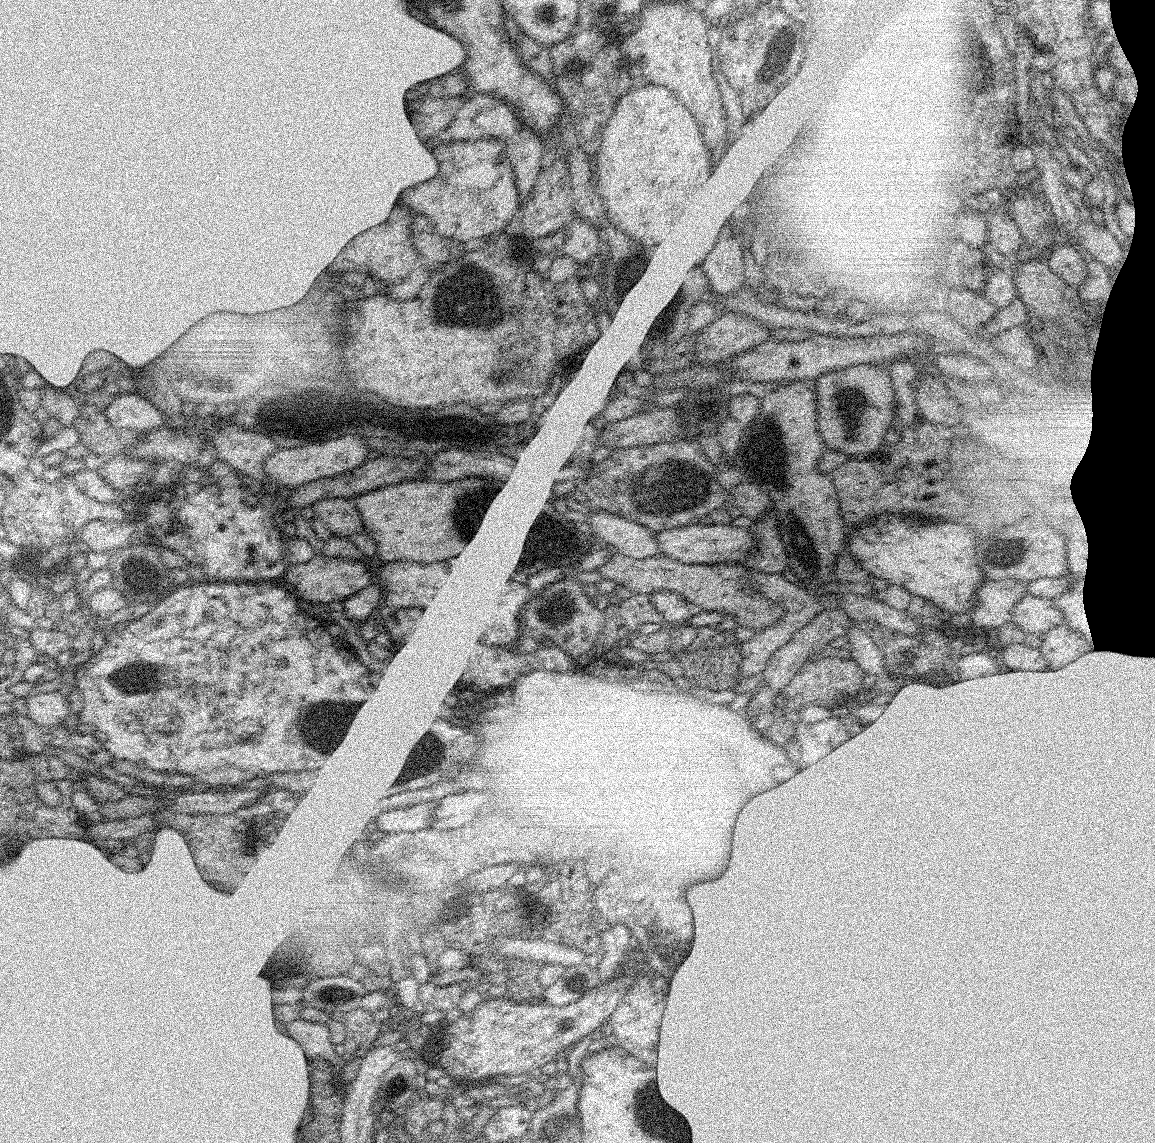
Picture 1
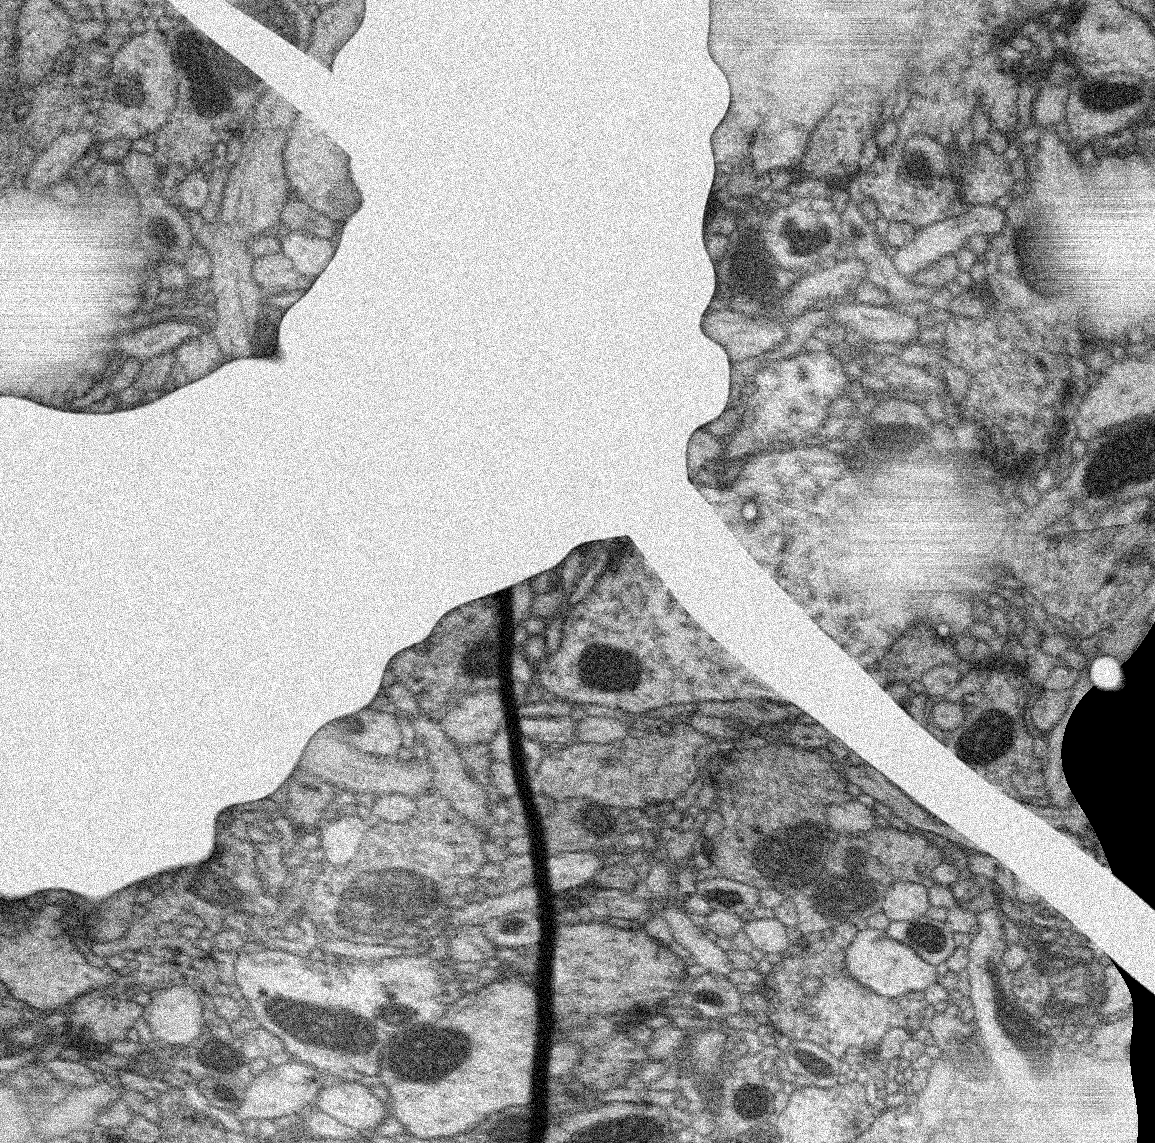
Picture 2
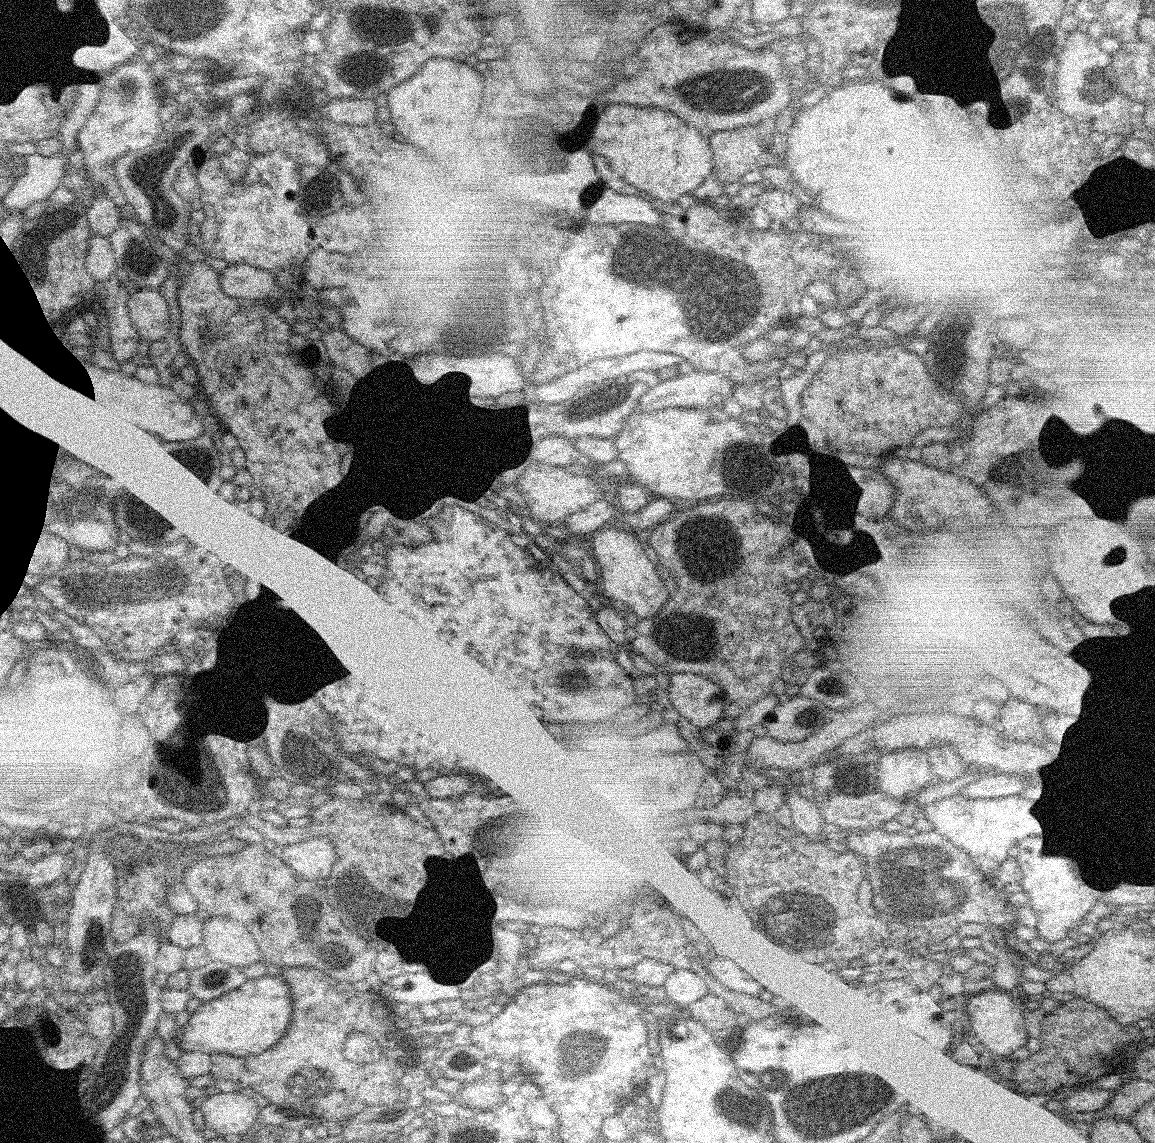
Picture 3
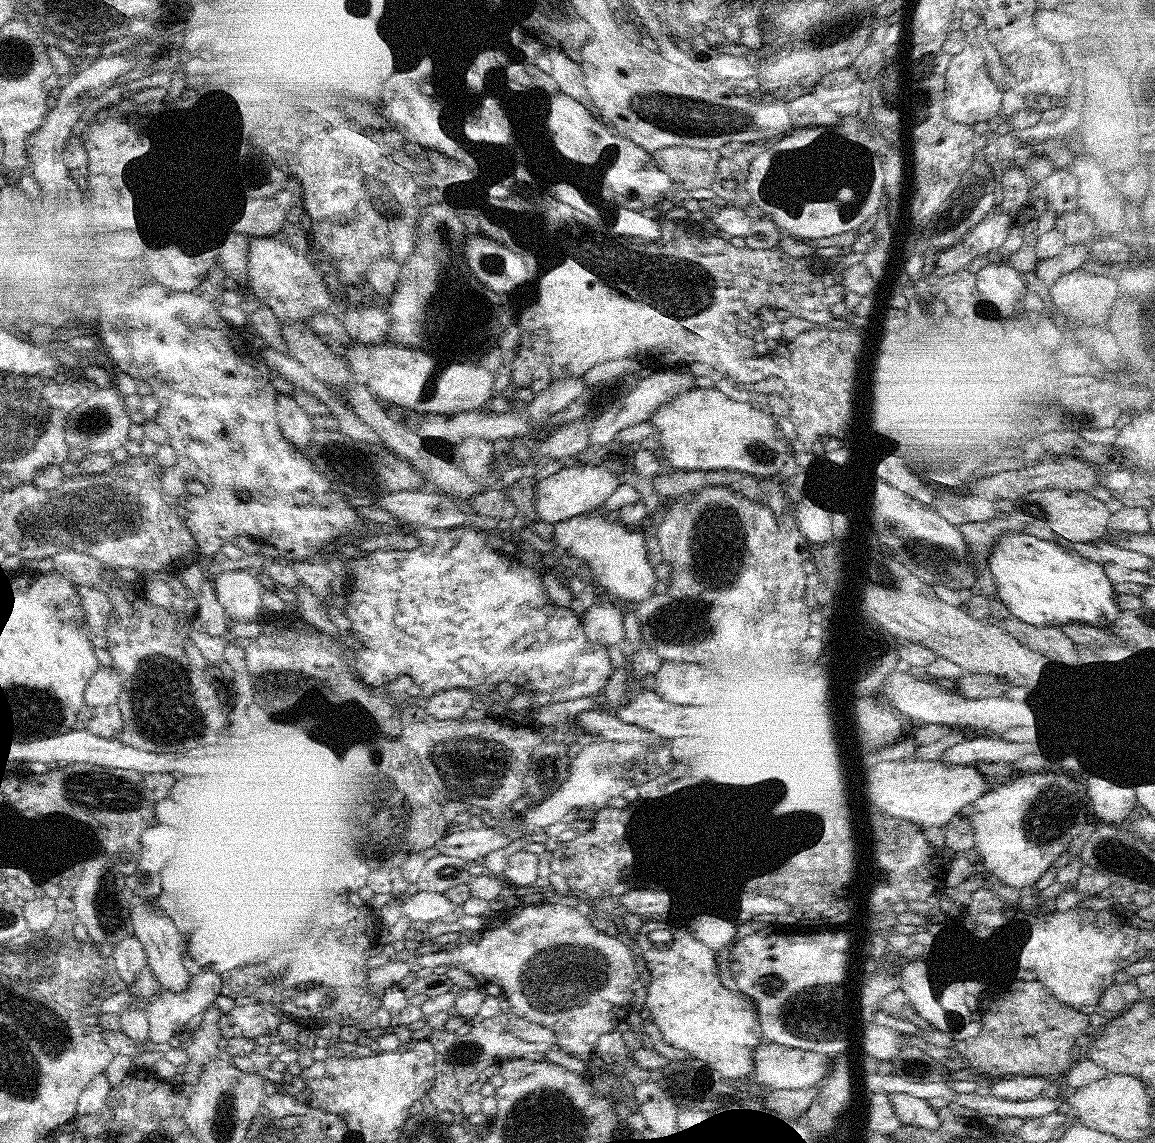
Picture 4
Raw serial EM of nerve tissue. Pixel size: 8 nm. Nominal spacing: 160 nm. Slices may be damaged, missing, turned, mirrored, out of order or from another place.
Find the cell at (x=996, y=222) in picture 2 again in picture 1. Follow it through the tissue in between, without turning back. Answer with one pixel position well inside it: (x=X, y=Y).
(x=129, y=410)

